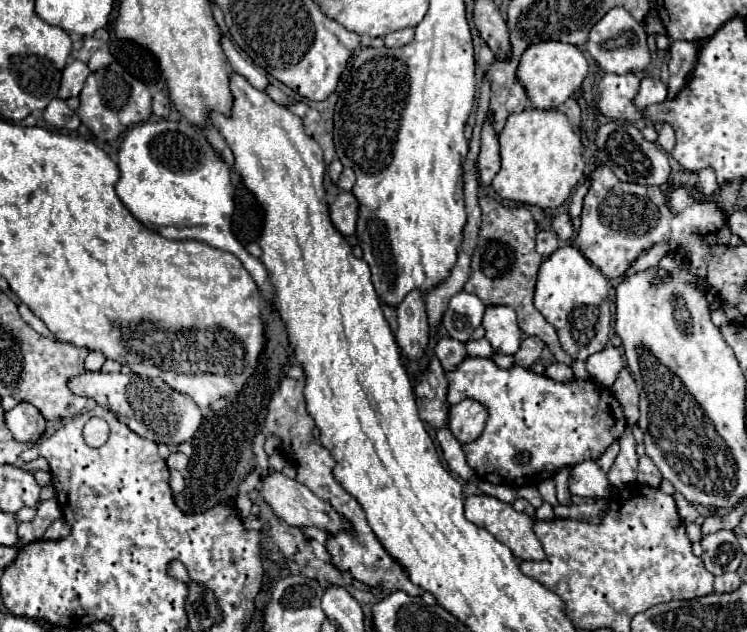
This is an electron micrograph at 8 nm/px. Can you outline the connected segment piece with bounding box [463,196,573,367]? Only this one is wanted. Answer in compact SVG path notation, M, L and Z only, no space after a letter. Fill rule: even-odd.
M489 196L479 200L483 220L479 228L479 242L471 256L471 276L463 290L479 296L485 304L505 304L517 312L519 328L529 336L539 336L558 362L570 367L573 359L559 344L553 326L543 318L543 314L533 306L533 290L537 280L537 270L543 258L535 250L537 224L531 212L523 206L507 206Z

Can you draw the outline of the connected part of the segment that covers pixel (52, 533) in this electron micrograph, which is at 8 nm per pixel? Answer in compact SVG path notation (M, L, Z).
M57 518L57 520L45 530L43 538L45 538L45 540L59 540L59 538L65 538L67 534L69 534L69 530L67 530L65 520L63 520L63 518Z

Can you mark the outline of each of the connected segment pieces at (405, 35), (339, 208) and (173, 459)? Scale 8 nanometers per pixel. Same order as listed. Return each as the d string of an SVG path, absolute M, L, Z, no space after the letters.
M413 28L397 30L397 32L391 32L385 36L385 46L387 48L399 48L399 46L405 46L411 38L413 38Z
M341 192L335 202L329 206L329 216L333 226L343 234L351 236L355 234L355 222L357 222L357 208L359 204L355 202L355 196L351 192Z
M171 452L171 456L167 458L167 466L171 470L185 470L187 462L189 462L189 458L185 454L177 454L177 452Z

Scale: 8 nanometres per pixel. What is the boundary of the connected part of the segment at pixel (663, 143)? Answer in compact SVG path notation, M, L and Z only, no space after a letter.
M661 126L661 128L659 128L657 144L659 144L661 148L665 148L667 152L671 152L671 150L673 150L673 146L675 146L675 134L673 134L671 126Z

